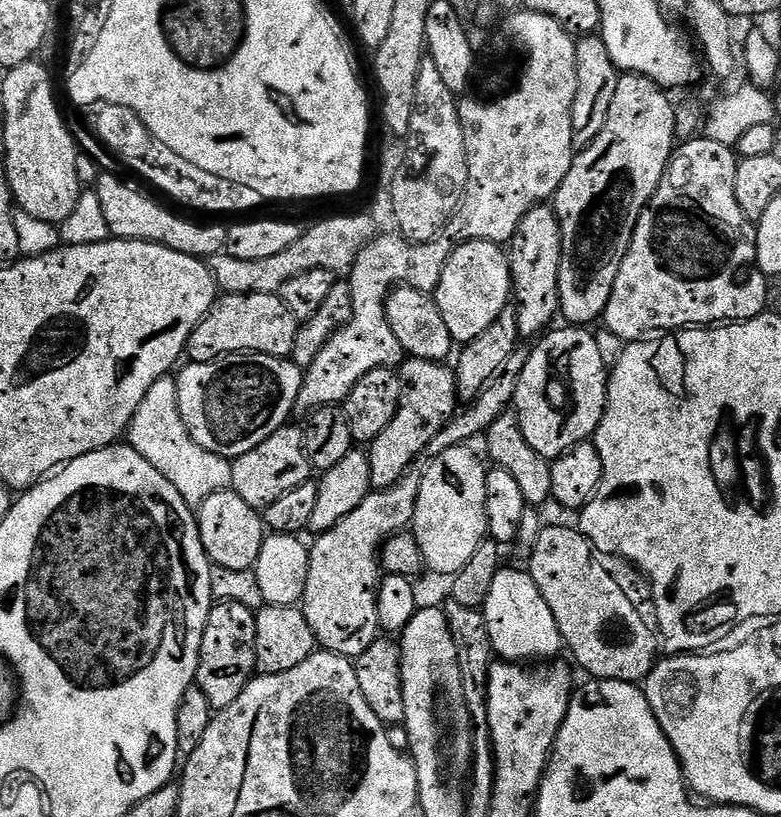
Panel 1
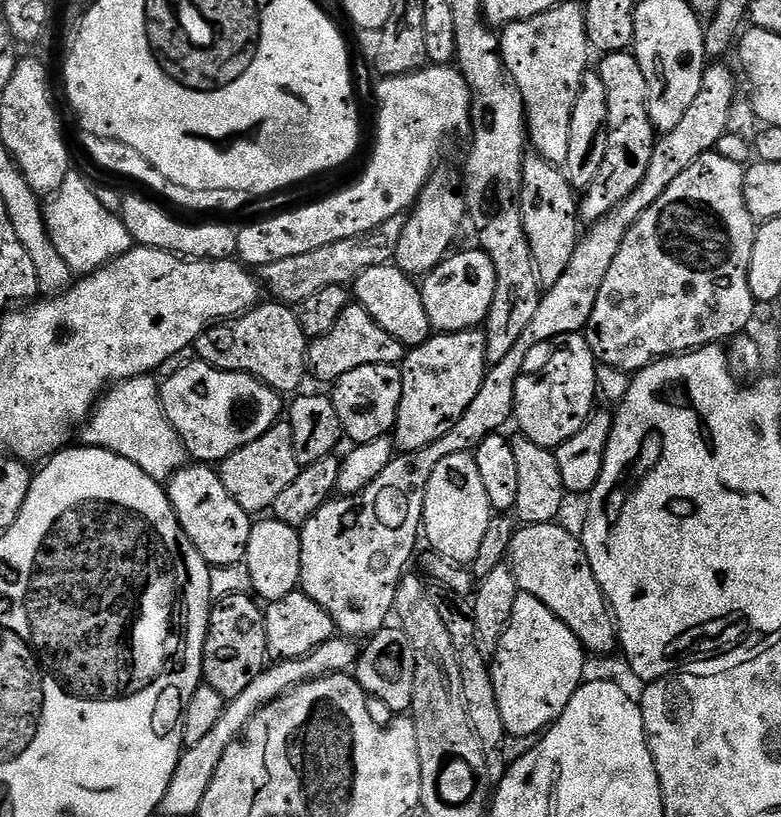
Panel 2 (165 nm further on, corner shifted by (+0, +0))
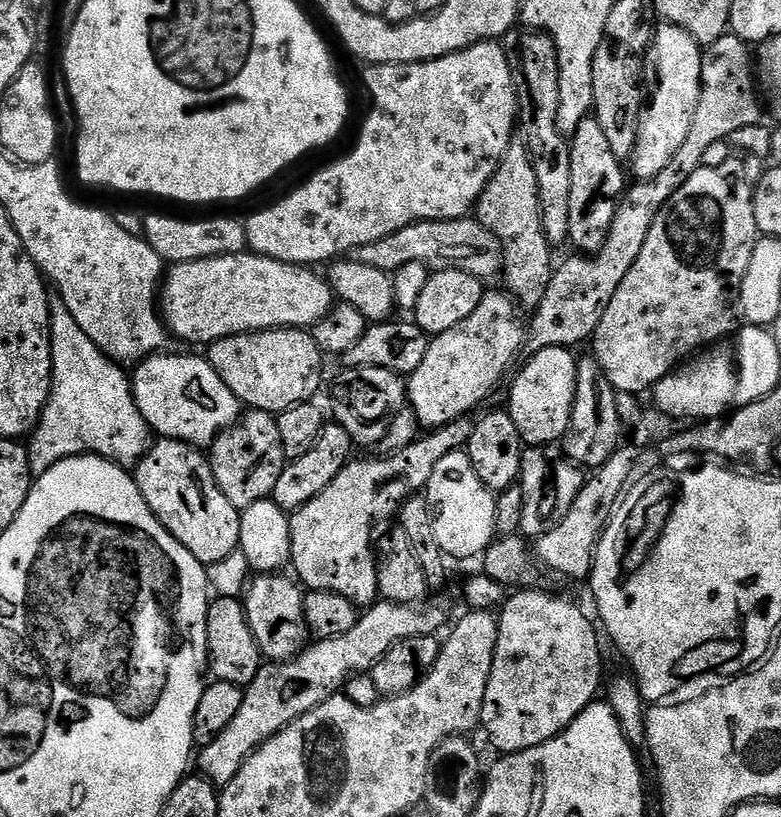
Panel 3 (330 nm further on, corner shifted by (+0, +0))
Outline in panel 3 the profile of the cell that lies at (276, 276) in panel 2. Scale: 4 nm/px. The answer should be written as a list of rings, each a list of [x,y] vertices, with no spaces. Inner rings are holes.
[[[475,218],[423,220],[418,224],[404,226],[402,230],[378,242],[357,248],[354,258],[366,266],[374,266],[374,270],[389,274],[406,266],[406,262],[422,262],[432,272],[462,270],[485,282],[491,281],[491,276],[499,277],[504,271],[504,251],[498,238],[494,238],[494,234],[490,234],[490,230],[486,230],[486,226],[482,226]]]

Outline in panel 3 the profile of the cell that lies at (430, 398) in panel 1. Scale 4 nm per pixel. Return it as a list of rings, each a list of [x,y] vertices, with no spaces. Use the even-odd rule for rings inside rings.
[[[485,291],[474,314],[458,322],[450,330],[431,337],[426,358],[412,375],[407,377],[407,403],[418,418],[421,429],[444,428],[450,422],[463,420],[496,387],[508,372],[512,359],[524,347],[526,324],[520,321],[521,309],[507,291]]]

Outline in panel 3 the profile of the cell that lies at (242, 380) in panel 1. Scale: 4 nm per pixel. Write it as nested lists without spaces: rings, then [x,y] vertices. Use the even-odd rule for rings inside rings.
[[[203,355],[149,356],[135,365],[130,379],[142,418],[157,437],[165,440],[180,440],[204,450],[242,415],[240,399]]]

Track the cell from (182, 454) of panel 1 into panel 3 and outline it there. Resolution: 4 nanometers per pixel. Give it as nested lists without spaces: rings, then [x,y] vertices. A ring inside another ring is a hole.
[[[59,298],[51,305],[52,389],[40,423],[26,444],[33,477],[46,474],[59,460],[72,456],[95,454],[121,466],[139,464],[154,433],[138,410],[129,373],[82,334]]]

